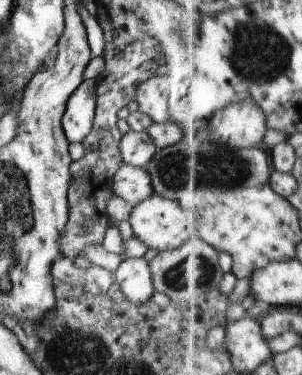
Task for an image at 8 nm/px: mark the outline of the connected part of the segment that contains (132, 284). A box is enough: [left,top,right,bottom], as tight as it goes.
[112,258,154,306]

